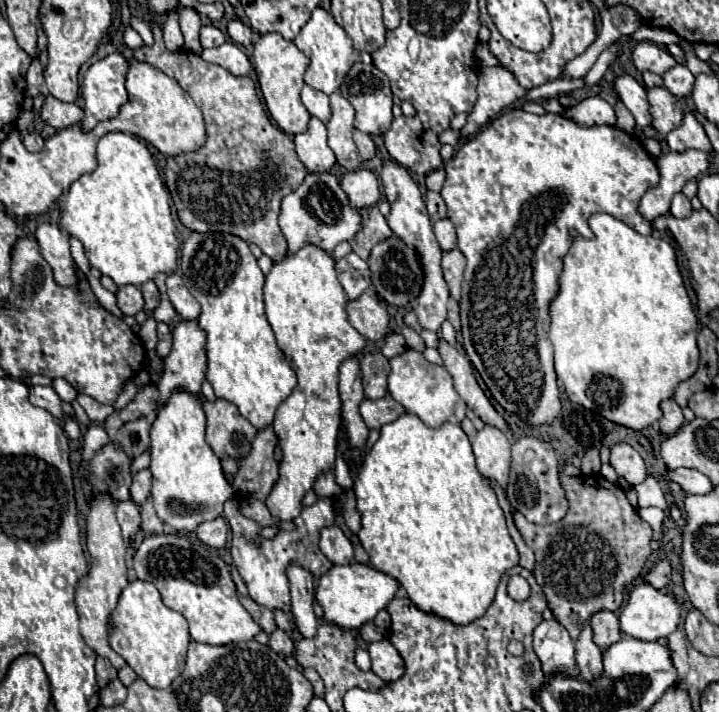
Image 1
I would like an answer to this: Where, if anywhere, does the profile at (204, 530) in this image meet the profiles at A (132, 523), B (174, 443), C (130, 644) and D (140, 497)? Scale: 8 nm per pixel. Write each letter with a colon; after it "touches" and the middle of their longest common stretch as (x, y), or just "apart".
A: apart
B: touches (206, 521)
C: apart
D: apart

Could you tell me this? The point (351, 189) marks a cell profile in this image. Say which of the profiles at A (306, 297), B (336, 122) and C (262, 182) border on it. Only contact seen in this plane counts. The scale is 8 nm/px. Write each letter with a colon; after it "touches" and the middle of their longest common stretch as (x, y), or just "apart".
A: apart
B: touches (356, 169)
C: apart

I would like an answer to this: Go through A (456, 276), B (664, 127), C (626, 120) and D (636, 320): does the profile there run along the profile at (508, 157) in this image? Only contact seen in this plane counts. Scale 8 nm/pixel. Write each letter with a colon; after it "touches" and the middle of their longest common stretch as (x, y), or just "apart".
A: touches (463, 270)
B: apart
C: touches (623, 130)
D: touches (548, 318)

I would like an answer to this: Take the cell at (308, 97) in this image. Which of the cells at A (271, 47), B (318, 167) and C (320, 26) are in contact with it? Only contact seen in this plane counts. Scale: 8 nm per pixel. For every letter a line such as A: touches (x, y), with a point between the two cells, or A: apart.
A: touches (303, 103)
B: touches (319, 120)
C: touches (316, 89)

